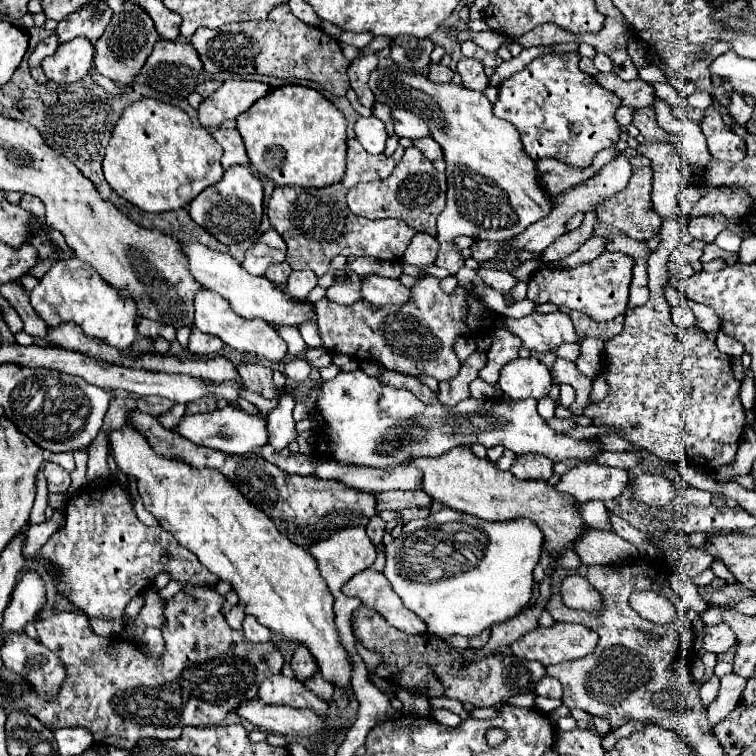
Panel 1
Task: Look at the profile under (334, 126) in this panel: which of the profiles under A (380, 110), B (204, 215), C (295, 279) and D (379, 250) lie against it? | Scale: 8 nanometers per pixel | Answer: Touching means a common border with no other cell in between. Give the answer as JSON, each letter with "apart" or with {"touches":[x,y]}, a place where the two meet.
{"A":"apart","B":{"touches":[254,170]},"C":"apart","D":{"touches":[324,185]}}

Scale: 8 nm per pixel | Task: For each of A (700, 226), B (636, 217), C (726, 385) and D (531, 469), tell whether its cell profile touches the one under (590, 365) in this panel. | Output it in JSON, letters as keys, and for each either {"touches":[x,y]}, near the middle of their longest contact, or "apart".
{"A":"apart","B":"apart","C":{"touches":[603,357]},"D":"apart"}

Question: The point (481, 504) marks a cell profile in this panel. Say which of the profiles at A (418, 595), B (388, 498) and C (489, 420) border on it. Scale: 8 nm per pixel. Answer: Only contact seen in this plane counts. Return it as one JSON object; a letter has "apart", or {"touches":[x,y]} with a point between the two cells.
{"A":{"touches":[502,521]},"B":{"touches":[427,494]},"C":{"touches":[439,455]}}

